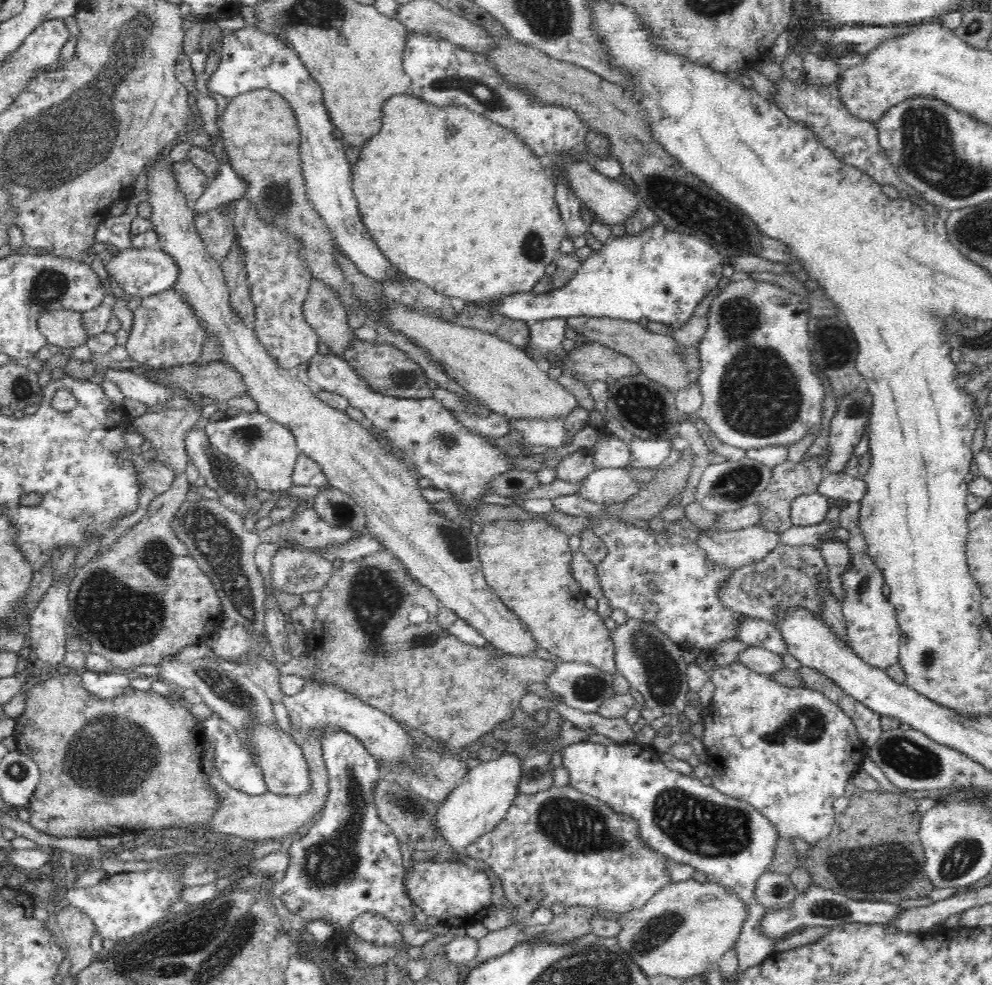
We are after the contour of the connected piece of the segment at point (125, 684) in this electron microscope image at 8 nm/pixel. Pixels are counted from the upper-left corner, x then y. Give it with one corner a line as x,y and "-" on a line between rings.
86,671
81,674
81,682
88,693
98,699
112,700
122,695
130,687
132,675
125,672
98,673

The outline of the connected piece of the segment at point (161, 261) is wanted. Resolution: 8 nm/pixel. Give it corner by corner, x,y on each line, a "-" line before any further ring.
134,247
116,252
106,265
106,269
115,277
128,299
130,296
146,297
168,290
175,286
181,275
180,265
175,258
161,248
135,249

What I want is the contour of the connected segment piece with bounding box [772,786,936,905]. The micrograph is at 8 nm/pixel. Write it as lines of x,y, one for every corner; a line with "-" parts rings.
855,786
850,787
847,797
849,804
843,812
835,813
832,830
826,836
820,836
816,842
812,842
804,858
800,858
792,839
780,838
776,845
772,873
790,878
794,870
804,868
810,874
812,887
837,892
860,902
888,902
899,905
903,900
927,898
936,885
928,879
924,847
917,833
921,818
918,801
896,792
869,791

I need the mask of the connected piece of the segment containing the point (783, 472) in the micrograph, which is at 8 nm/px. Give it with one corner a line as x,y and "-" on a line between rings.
810,459
808,462
802,460
798,463
787,461
774,467
774,478
770,481
768,488
760,494
758,502
765,510
761,524
766,529
786,531
788,528
794,526
793,520
791,519
792,503
799,496
819,492
819,484
826,476
822,464
819,461
819,459

